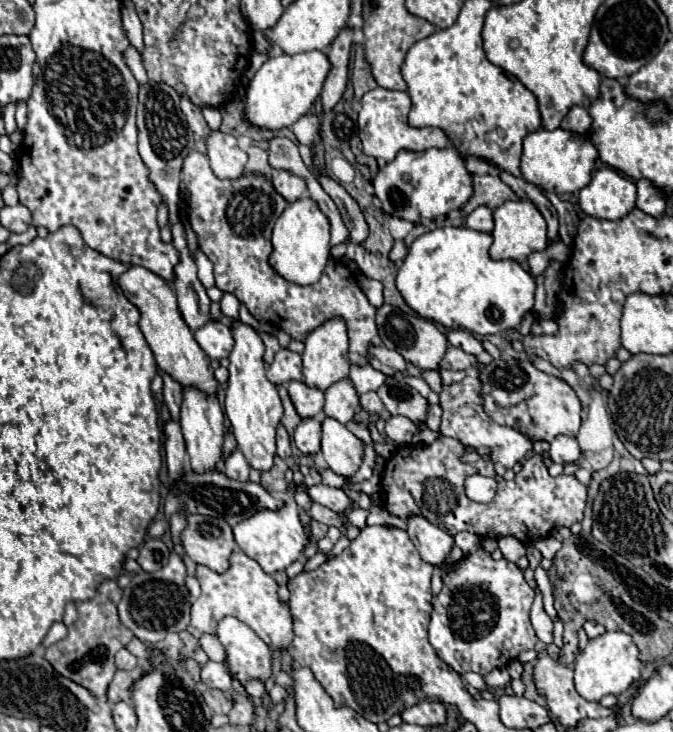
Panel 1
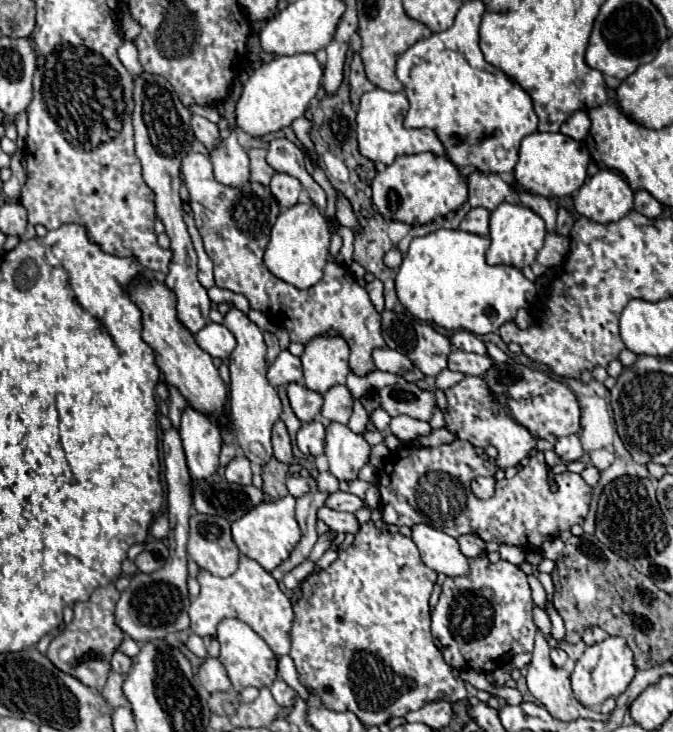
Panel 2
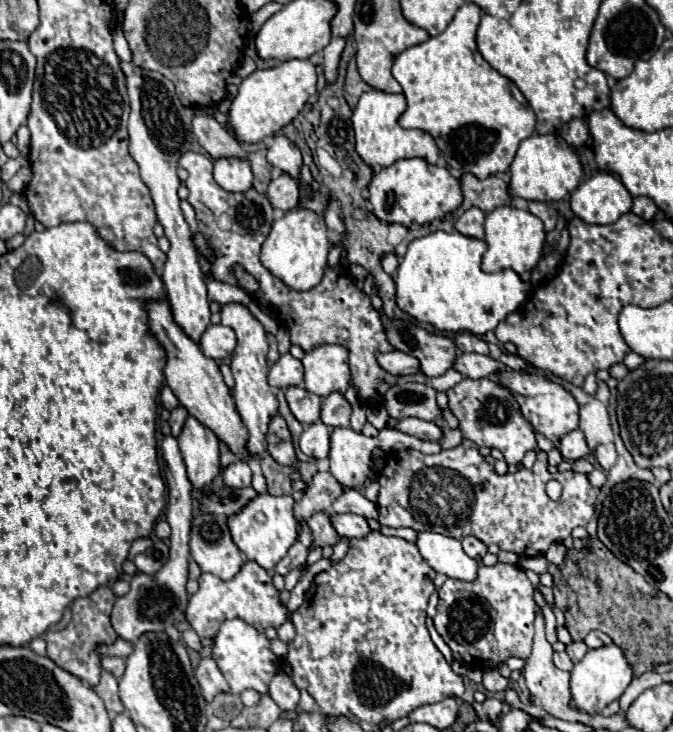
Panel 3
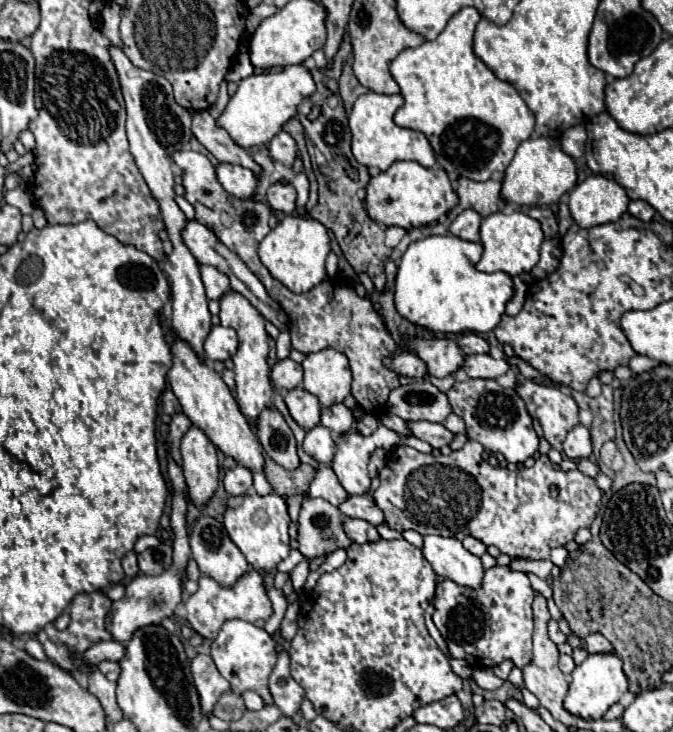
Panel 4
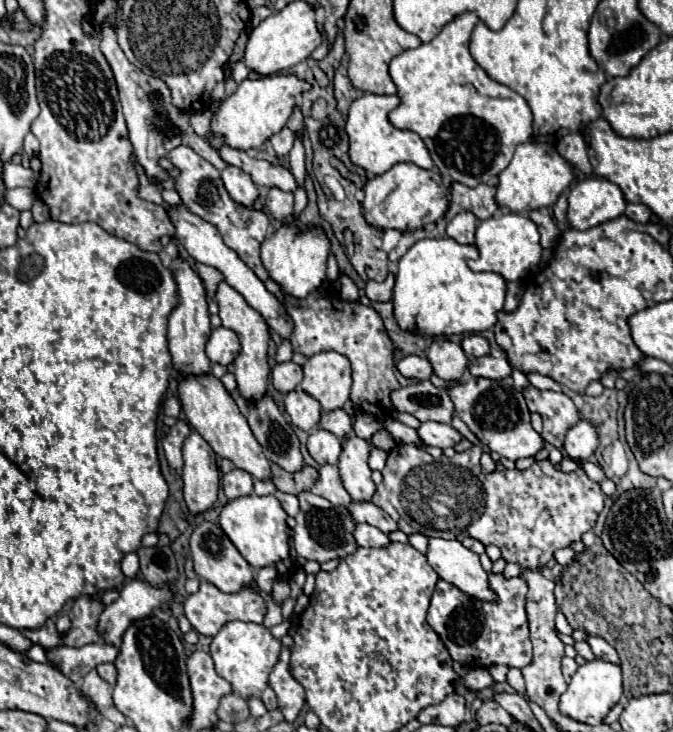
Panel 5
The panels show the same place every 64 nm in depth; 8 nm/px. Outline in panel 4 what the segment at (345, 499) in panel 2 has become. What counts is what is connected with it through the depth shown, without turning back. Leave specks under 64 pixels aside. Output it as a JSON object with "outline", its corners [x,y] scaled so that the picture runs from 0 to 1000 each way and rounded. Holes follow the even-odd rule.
{"outline":[[[520,678],[505,691],[505,697],[520,708],[535,708],[535,710],[550,713],[553,719],[568,719],[571,716],[571,699],[547,678]]]}

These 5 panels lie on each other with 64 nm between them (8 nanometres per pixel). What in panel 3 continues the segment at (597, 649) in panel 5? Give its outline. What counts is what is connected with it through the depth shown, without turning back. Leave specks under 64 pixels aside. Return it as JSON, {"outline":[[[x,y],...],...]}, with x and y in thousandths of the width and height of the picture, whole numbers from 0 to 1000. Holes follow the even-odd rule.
{"outline":[[[880,861],[880,863],[868,872],[868,877],[871,877],[874,885],[895,885],[897,880],[906,880],[909,874],[906,874],[897,863],[892,863],[892,861]]]}

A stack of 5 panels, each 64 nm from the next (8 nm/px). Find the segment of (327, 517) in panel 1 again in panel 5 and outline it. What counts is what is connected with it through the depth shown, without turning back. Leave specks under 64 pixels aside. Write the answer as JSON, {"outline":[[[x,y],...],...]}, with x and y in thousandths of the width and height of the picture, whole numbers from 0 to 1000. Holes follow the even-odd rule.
{"outline":[[[529,716],[526,735],[532,746],[541,746],[541,749],[574,749],[579,743],[579,735],[562,721],[553,721],[550,716]]]}

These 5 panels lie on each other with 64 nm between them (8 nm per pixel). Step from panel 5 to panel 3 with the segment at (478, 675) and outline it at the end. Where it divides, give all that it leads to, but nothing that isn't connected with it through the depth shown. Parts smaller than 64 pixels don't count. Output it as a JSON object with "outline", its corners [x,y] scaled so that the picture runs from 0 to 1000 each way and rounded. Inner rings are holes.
{"outline":[[[719,915],[716,918],[716,937],[725,945],[746,945],[755,937],[755,929],[749,923],[743,923],[740,915]]]}

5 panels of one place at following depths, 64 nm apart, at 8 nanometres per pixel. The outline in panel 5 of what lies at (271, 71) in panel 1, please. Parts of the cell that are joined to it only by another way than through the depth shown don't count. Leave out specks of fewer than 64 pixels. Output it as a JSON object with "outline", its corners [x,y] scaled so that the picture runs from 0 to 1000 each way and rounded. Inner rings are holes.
{"outline":[[[404,101],[404,104],[386,104],[386,107],[366,107],[357,112],[351,126],[339,131],[324,153],[312,161],[315,175],[315,191],[312,199],[318,205],[327,205],[330,199],[351,202],[351,205],[374,205],[386,202],[404,183],[419,178],[425,172],[425,164],[434,156],[434,148],[446,142],[449,126],[458,123],[461,115],[434,104],[434,101]]]}

